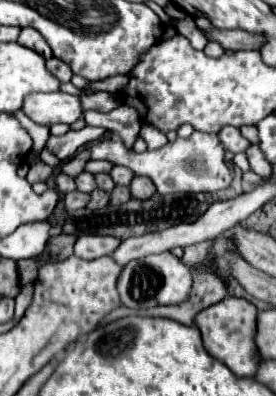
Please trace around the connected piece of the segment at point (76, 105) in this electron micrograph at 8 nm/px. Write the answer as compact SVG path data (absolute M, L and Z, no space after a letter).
M64 92L50 94L30 94L26 106L22 108L34 122L52 126L56 122L72 124L82 118L82 102L78 96Z

